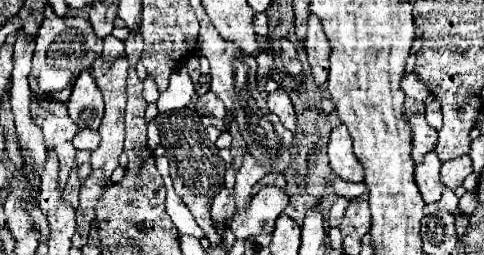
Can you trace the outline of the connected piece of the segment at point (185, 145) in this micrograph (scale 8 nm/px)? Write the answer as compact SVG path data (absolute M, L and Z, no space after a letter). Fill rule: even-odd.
M180 108L174 112L164 112L156 116L156 126L160 130L162 146L166 150L166 158L170 162L170 176L174 180L174 188L178 196L184 200L184 204L190 208L192 216L196 218L198 226L204 230L206 238L212 238L216 234L212 220L210 220L210 208L208 200L216 196L224 186L224 172L226 164L218 154L216 144L212 144L206 136L206 128L200 120L200 114L192 108Z

